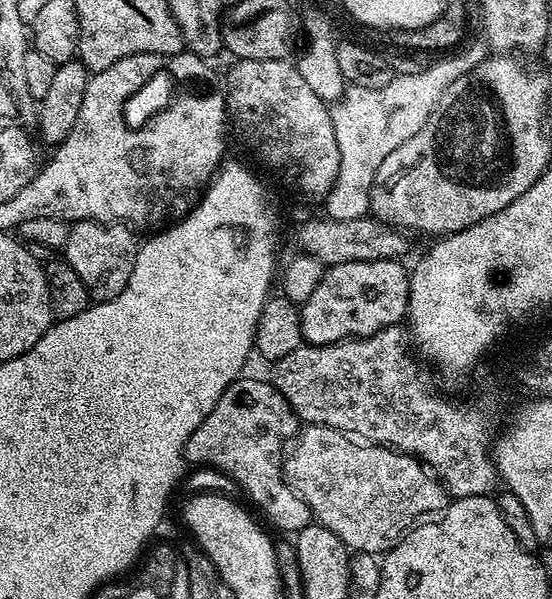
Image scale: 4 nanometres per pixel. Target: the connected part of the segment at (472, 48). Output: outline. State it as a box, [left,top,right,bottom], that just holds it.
[324,43,488,219]

